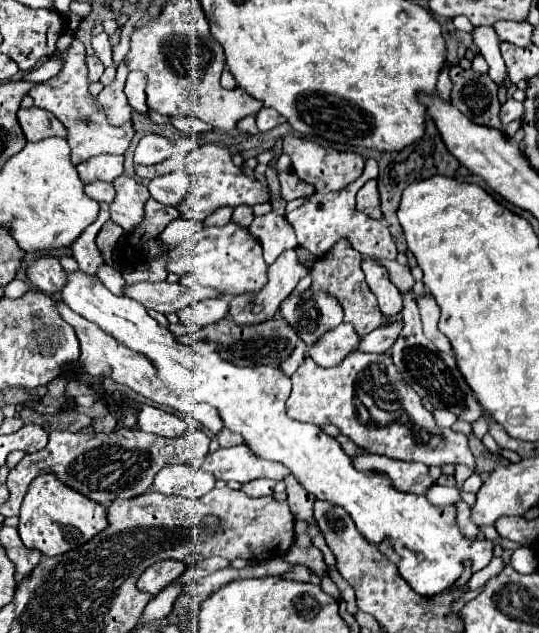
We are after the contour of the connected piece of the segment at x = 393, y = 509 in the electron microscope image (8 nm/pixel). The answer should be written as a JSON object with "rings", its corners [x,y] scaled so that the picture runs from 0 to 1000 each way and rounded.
{"rings":[[[150,425],[124,431],[124,447],[109,466],[139,494],[184,513],[239,551],[276,564],[291,592],[314,608],[314,615],[354,621],[365,633],[395,640],[406,649],[414,671],[425,681],[443,684],[477,722],[525,731],[588,788],[640,801],[685,858],[703,858],[714,848],[725,848],[729,867],[744,877],[737,896],[740,908],[770,937],[788,943],[811,940],[837,927],[848,918],[848,908],[863,899],[881,905],[911,886],[915,858],[889,848],[863,852],[844,829],[844,807],[837,798],[807,801],[785,782],[737,776],[725,766],[722,750],[711,744],[662,744],[655,722],[636,712],[622,690],[610,690],[592,671],[540,662],[529,649],[536,596],[518,580],[440,580],[417,570],[406,555],[388,558],[384,551],[373,555],[369,542],[362,548],[332,542],[325,529],[310,517],[299,517],[258,476],[210,466],[180,434],[161,434]]]}

